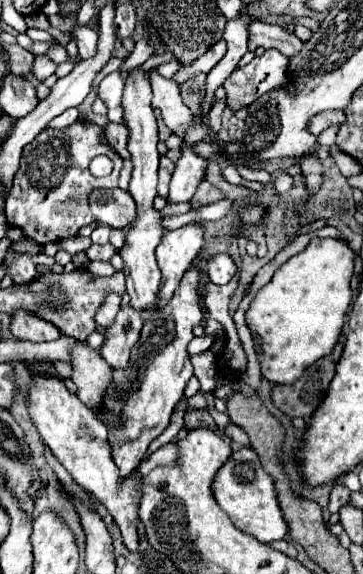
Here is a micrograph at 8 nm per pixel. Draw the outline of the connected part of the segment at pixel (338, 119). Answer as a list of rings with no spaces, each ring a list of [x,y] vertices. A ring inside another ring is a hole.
[[[325,110],[319,112],[315,118],[311,118],[309,122],[309,130],[319,136],[323,130],[327,130],[327,126],[341,126],[345,122],[345,116],[341,110]]]

